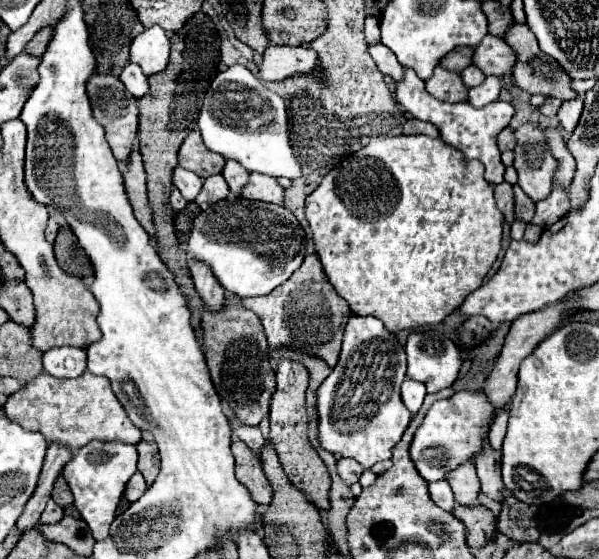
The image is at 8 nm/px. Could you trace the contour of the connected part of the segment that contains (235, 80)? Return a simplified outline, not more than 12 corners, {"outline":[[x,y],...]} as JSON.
{"outline":[[244,65],[216,75],[204,145],[252,173],[302,177],[286,105]]}

